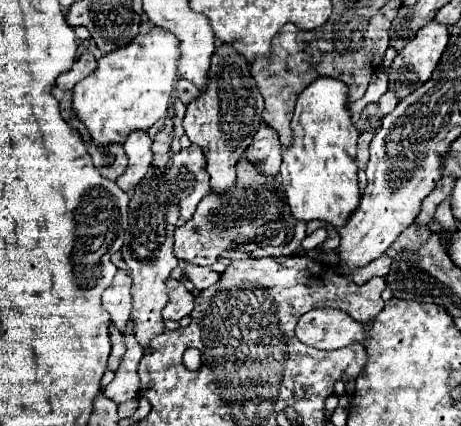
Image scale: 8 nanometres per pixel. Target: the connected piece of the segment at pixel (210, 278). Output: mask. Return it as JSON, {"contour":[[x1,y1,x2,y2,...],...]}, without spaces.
{"contour":[[182,263,182,271,196,289,208,289,220,279,220,275,214,273,210,267,196,267,194,263]]}

